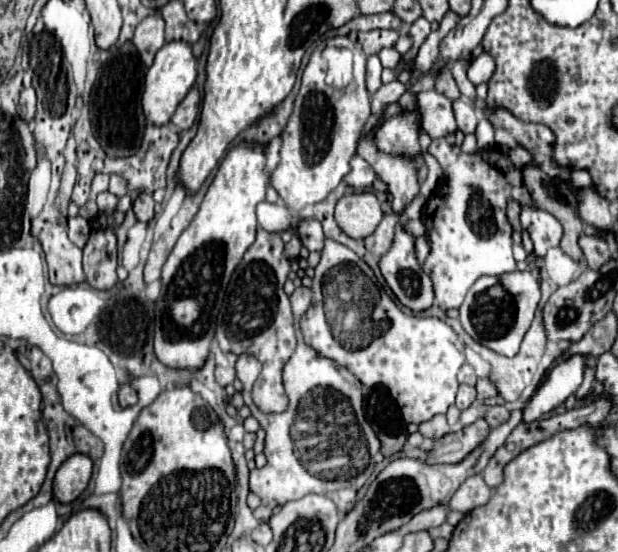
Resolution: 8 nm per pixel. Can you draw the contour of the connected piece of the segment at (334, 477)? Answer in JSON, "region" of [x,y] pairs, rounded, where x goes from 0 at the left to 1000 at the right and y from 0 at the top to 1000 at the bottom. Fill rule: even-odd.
{"region":[[[481,594],[481,630],[471,645],[471,652],[461,659],[458,670],[458,696],[461,710],[468,717],[468,736],[455,750],[429,750],[422,746],[409,725],[406,725],[406,688],[416,685],[416,649],[403,641],[390,641],[380,659],[383,685],[393,692],[393,721],[396,732],[406,739],[406,750],[419,761],[422,775],[432,783],[429,793],[429,826],[432,826],[432,844],[429,848],[413,848],[406,851],[403,866],[403,884],[422,902],[422,917],[413,924],[413,938],[419,942],[435,942],[439,924],[451,913],[461,913],[477,902],[490,902],[494,895],[526,895],[532,899],[552,928],[561,928],[568,909],[574,906],[578,888],[594,873],[600,862],[607,837],[604,826],[613,819],[613,797],[591,761],[587,750],[587,707],[584,692],[558,667],[552,667],[545,656],[529,652],[516,645],[503,627],[497,627],[484,605]]]}

